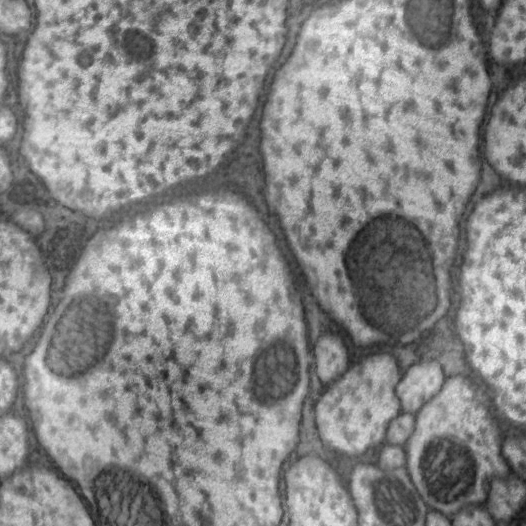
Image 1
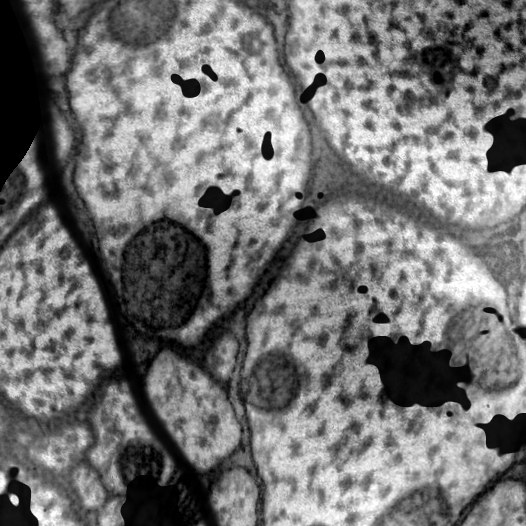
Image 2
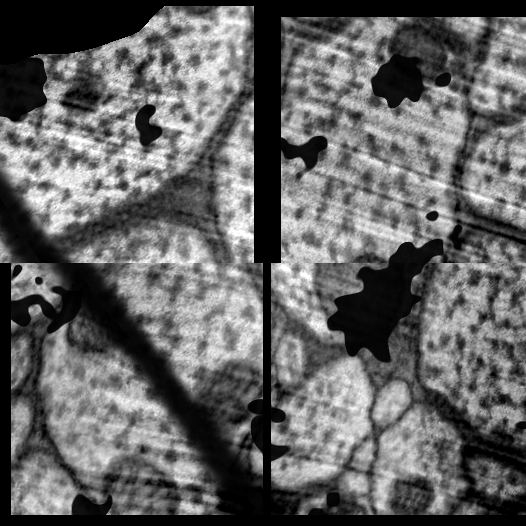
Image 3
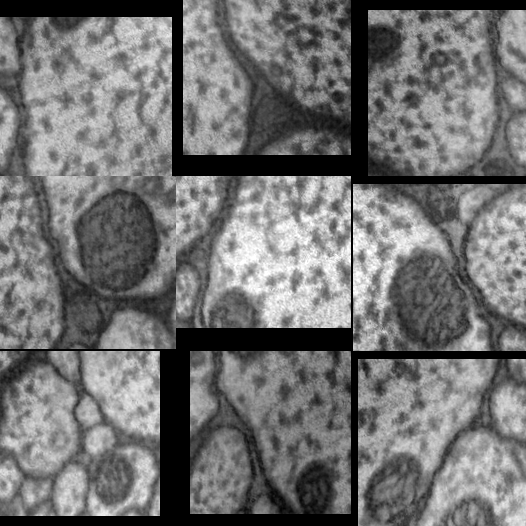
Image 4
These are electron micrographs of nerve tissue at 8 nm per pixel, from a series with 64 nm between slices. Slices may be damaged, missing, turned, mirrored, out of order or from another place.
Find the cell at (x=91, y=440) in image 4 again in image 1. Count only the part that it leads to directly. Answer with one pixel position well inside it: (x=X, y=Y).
(x=392, y=457)

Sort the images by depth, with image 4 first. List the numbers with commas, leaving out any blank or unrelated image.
4, 3, 2, 1

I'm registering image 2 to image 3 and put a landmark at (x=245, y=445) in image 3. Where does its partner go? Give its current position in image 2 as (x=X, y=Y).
(x=245, y=423)

